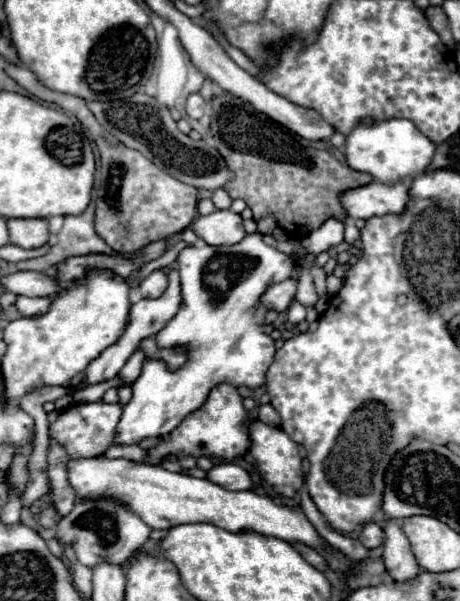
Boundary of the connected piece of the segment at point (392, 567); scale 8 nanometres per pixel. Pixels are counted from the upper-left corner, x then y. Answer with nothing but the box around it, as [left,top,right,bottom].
[384,520,420,582]

